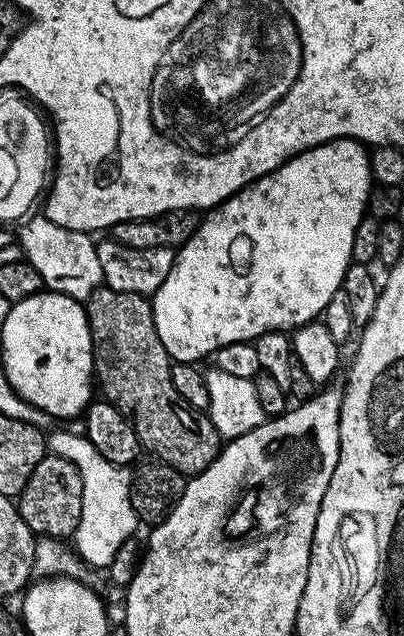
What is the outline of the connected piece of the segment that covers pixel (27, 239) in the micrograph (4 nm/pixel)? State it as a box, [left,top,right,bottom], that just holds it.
[19,213,103,301]

